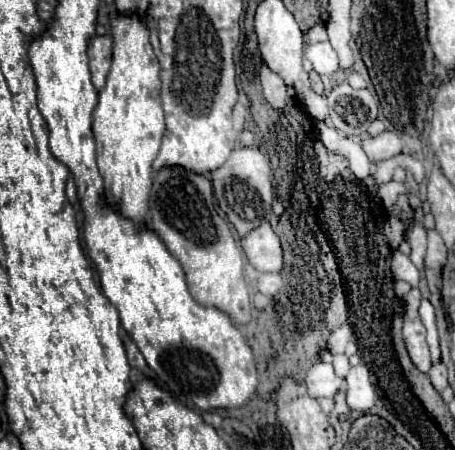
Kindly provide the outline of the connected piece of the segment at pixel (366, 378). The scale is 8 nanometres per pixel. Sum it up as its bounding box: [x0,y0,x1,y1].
[346,364,376,414]

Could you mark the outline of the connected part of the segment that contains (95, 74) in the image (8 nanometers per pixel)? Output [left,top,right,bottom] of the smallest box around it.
[88,36,112,90]

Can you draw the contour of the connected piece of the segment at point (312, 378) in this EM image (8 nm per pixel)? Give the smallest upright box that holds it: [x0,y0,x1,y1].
[304,362,342,398]

